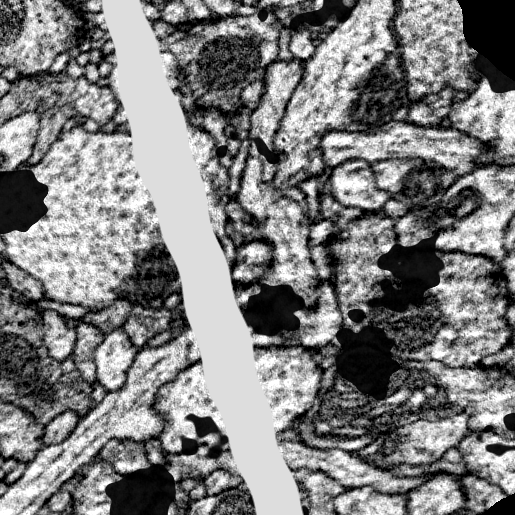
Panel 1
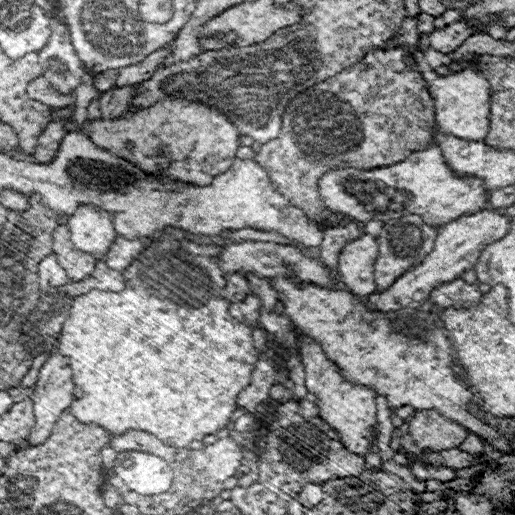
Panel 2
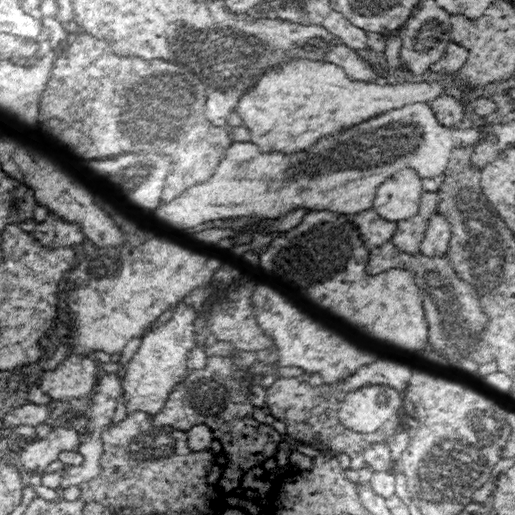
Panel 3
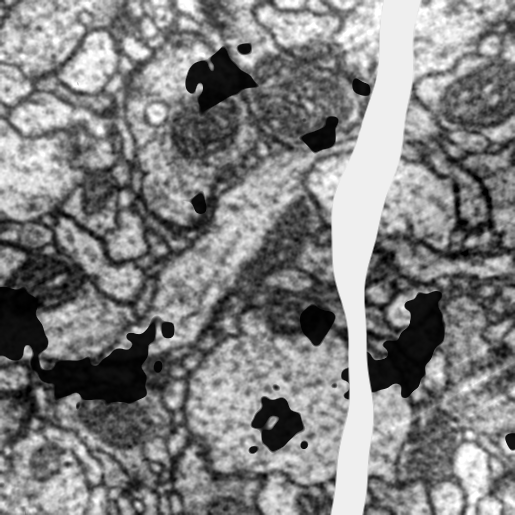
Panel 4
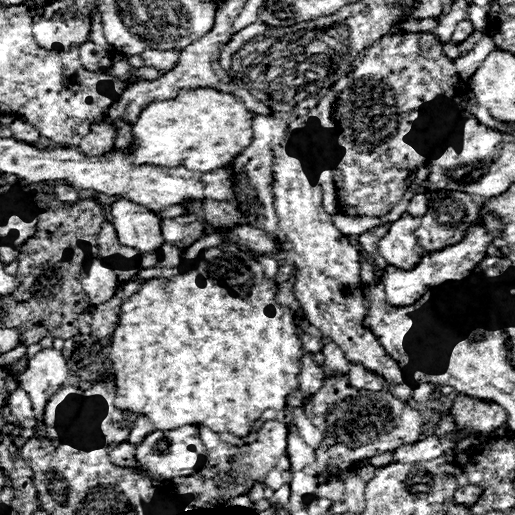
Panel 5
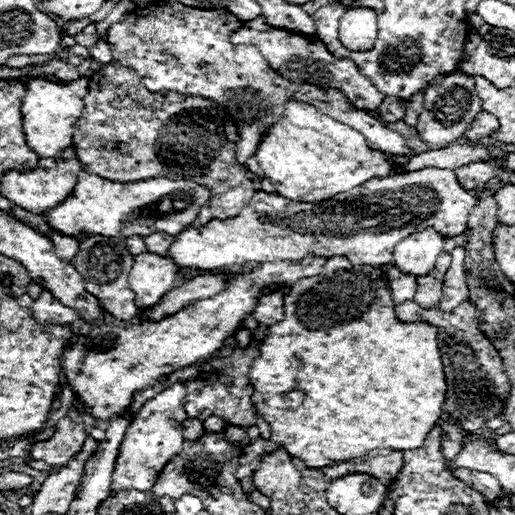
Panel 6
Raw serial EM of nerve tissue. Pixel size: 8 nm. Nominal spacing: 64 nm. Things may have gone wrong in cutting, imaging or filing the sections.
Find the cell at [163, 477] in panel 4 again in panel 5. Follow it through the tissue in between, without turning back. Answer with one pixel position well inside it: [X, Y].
[308, 434]

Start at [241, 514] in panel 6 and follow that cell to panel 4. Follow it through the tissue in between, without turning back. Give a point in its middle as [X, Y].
[118, 422]

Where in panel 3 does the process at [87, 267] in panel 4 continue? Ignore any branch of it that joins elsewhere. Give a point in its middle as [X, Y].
[56, 184]

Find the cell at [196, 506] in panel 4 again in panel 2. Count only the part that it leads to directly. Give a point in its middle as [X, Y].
[198, 475]

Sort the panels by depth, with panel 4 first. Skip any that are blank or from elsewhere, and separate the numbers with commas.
4, 5, 1, 2, 3, 6

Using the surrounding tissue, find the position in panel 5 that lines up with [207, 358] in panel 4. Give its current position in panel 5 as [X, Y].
[297, 339]

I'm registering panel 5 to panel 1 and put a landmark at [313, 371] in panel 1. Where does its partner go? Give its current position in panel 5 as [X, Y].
[255, 112]

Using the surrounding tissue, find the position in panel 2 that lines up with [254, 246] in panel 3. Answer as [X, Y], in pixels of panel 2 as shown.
[229, 261]

